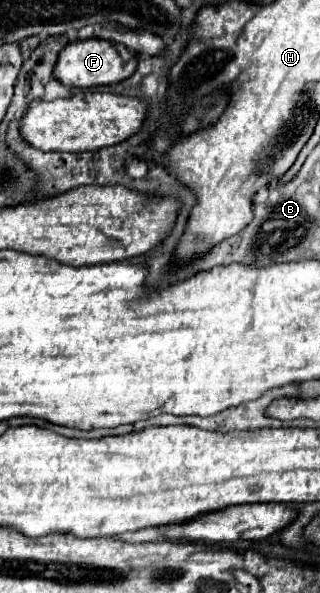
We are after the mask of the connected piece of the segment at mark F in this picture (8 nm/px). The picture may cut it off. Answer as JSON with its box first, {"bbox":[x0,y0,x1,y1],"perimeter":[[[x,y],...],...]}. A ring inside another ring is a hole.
{"bbox":[54,39,136,89],"perimeter":[[[82,39],[82,41],[72,41],[62,49],[54,65],[54,77],[66,87],[88,89],[96,85],[112,85],[124,81],[134,73],[134,69],[136,69],[136,57],[124,45],[106,39]]]}

